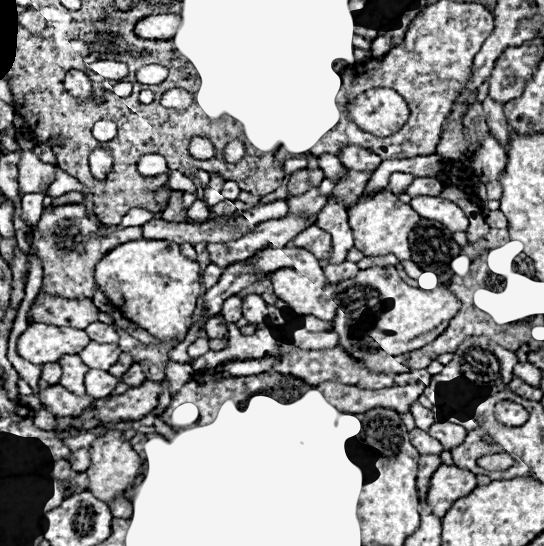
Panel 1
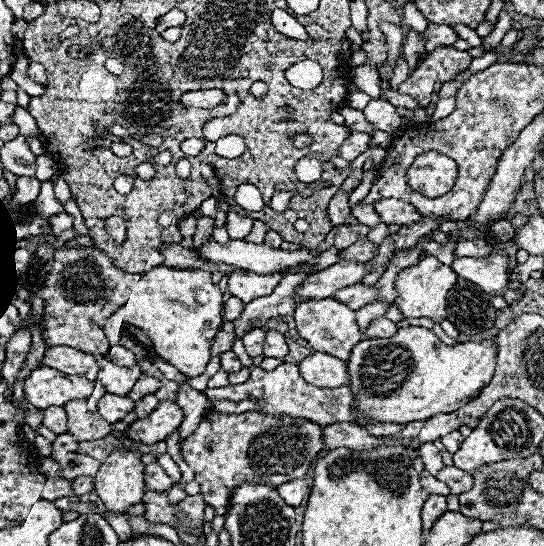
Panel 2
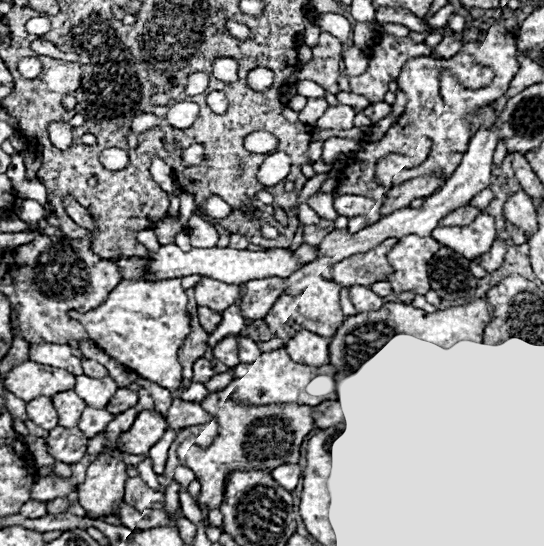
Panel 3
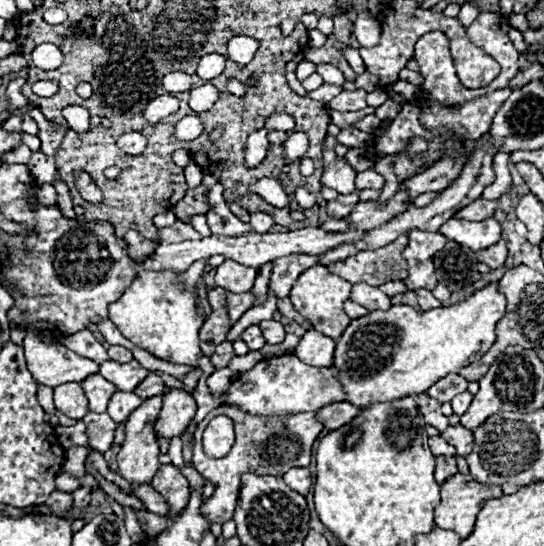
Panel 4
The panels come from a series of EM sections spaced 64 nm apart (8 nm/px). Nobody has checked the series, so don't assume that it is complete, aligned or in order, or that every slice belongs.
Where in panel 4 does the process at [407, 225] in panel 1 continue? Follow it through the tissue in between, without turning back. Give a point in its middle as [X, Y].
[423, 246]

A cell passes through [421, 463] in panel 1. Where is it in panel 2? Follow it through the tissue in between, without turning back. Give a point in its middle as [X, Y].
[436, 505]

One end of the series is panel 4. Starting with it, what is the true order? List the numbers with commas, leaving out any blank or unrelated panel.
4, 3, 2, 1

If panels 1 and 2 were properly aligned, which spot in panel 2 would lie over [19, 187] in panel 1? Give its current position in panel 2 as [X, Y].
[37, 231]

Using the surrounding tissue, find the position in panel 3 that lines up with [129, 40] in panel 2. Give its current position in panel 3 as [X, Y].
[90, 30]

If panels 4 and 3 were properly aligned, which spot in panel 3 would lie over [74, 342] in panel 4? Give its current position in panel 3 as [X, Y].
[50, 355]

